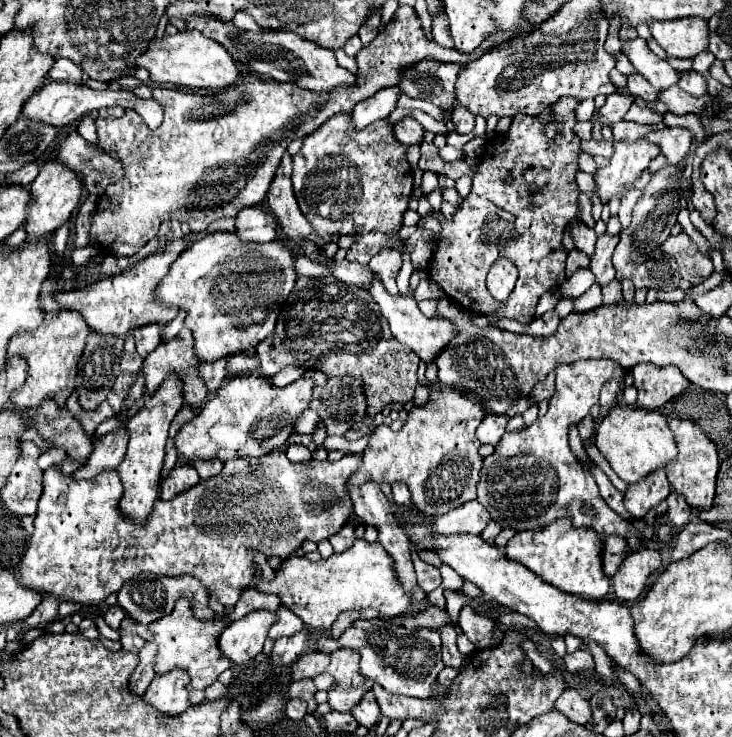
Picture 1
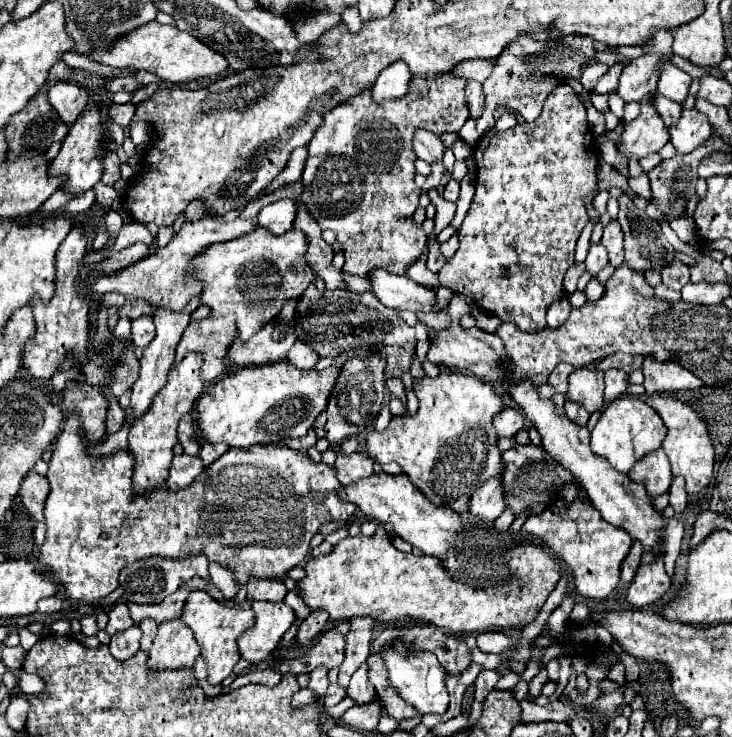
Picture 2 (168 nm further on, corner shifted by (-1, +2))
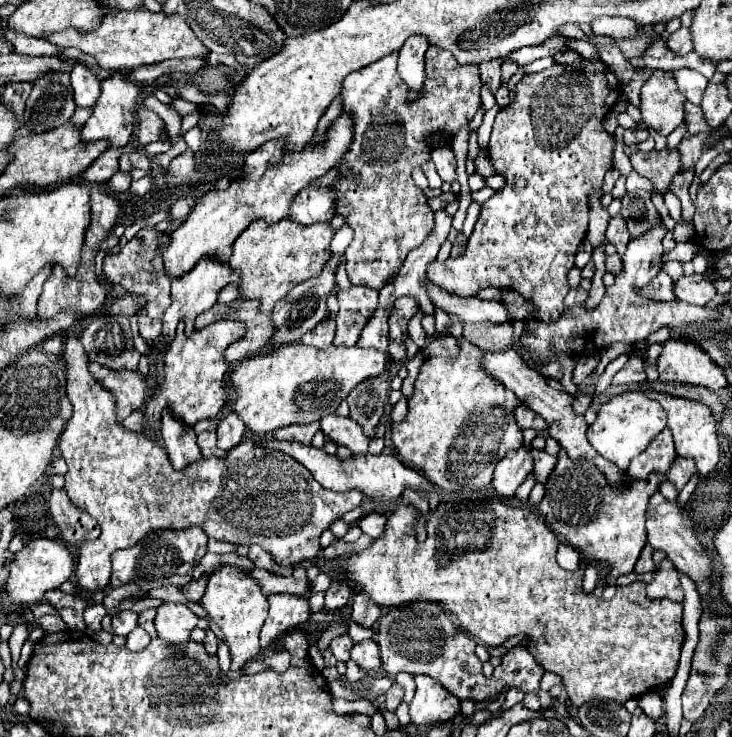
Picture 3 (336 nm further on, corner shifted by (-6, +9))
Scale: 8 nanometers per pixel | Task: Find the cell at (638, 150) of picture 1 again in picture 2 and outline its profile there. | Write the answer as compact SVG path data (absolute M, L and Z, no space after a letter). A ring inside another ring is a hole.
M651 93L641 101L641 113L635 121L625 125L621 133L621 143L617 143L619 155L631 159L641 159L657 153L669 141L669 133L657 111L651 107Z

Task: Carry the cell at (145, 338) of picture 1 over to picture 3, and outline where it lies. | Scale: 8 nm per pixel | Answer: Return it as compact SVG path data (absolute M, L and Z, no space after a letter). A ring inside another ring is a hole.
M146 314L138 316L138 330L146 342L154 342L162 334L162 320L148 318Z

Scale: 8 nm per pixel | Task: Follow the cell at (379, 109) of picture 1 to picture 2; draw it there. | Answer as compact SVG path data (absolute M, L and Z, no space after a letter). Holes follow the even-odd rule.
M401 61L383 69L379 79L373 85L373 101L379 105L387 99L399 99L407 93L407 83L411 79L411 73L407 73L407 65Z

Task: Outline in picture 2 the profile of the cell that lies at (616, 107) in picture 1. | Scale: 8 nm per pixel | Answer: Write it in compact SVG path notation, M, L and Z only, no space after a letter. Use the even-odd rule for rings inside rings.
M673 53L669 55L641 55L637 59L633 59L621 79L619 79L619 87L617 87L617 95L629 103L629 101L641 101L645 95L649 95L649 91L655 91L655 61L669 61Z

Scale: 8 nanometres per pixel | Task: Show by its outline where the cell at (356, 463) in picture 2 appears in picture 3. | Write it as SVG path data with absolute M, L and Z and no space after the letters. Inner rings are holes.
M328 414L320 420L320 430L336 444L350 448L352 454L366 454L370 440L364 438L364 434L360 434L360 426L356 426L356 422L352 422L350 418Z

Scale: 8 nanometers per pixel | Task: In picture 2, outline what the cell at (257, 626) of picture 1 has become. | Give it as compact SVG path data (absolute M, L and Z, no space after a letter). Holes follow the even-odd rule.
M255 601L251 609L255 613L255 623L241 633L237 645L243 659L259 663L277 647L285 631L295 621L295 613L285 603L267 601Z

